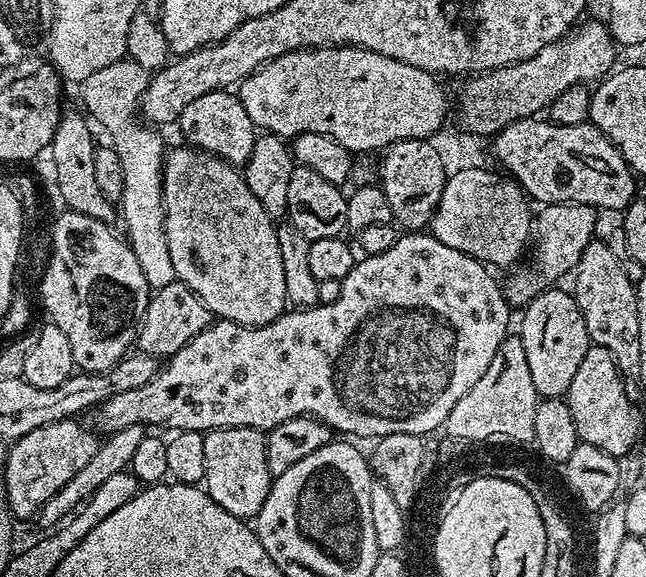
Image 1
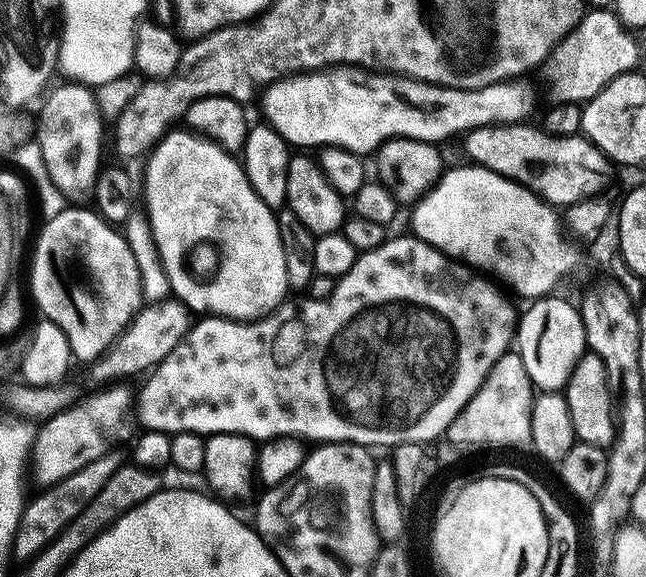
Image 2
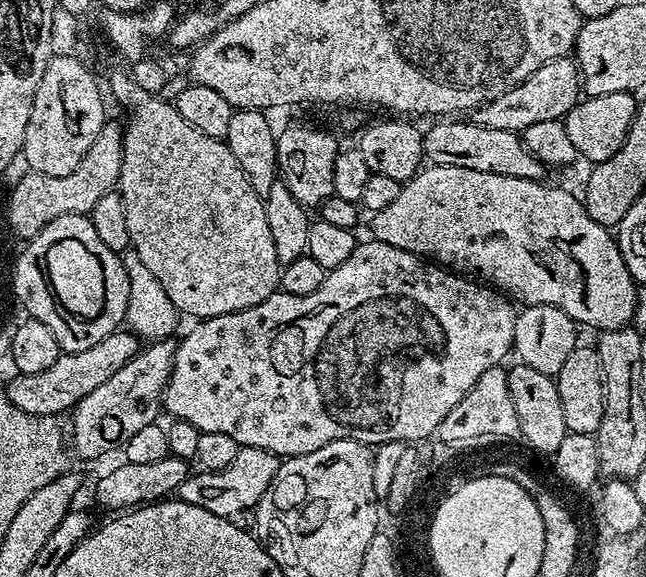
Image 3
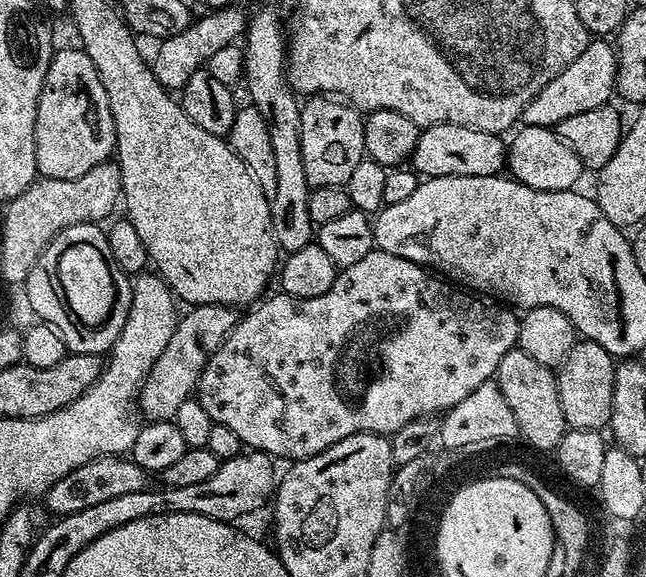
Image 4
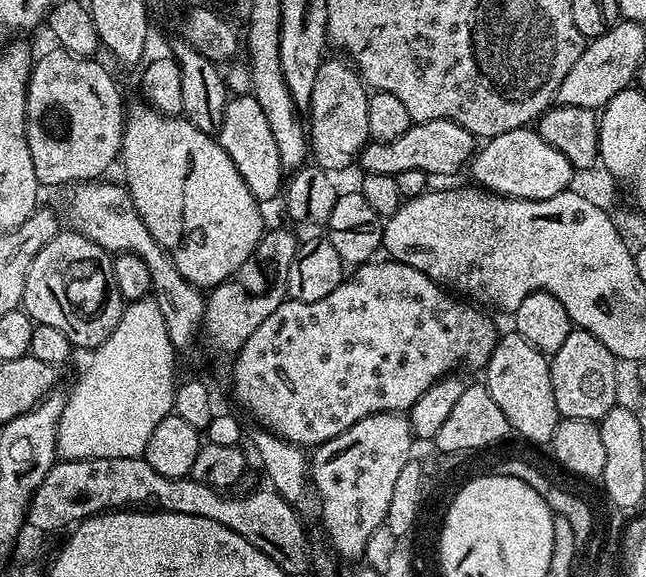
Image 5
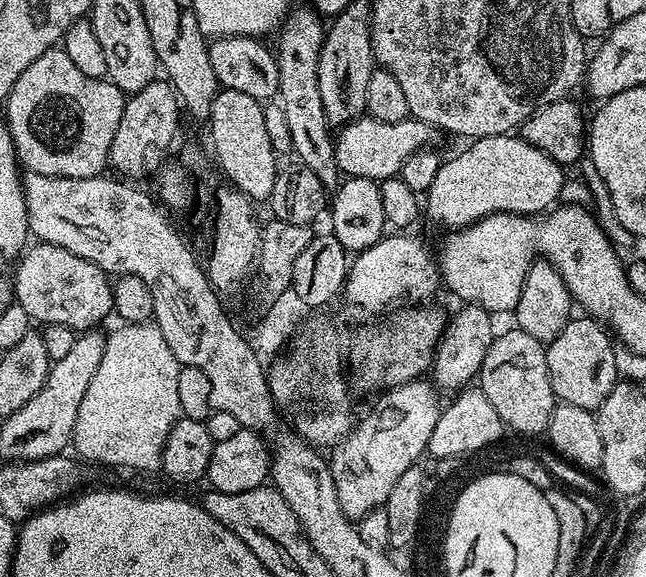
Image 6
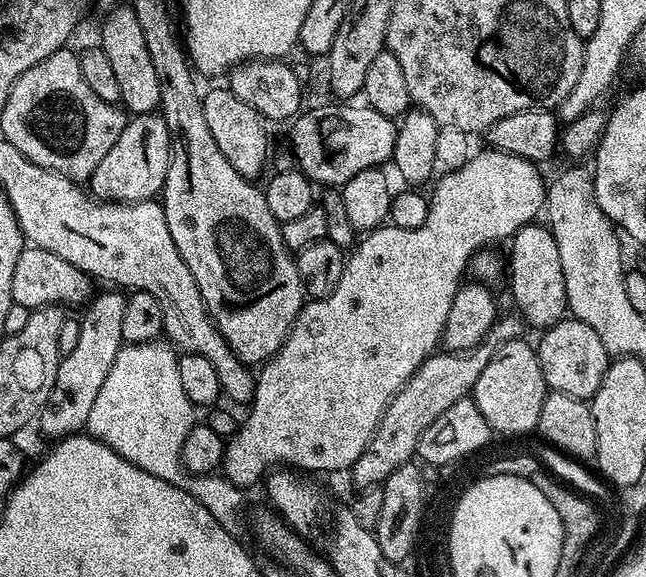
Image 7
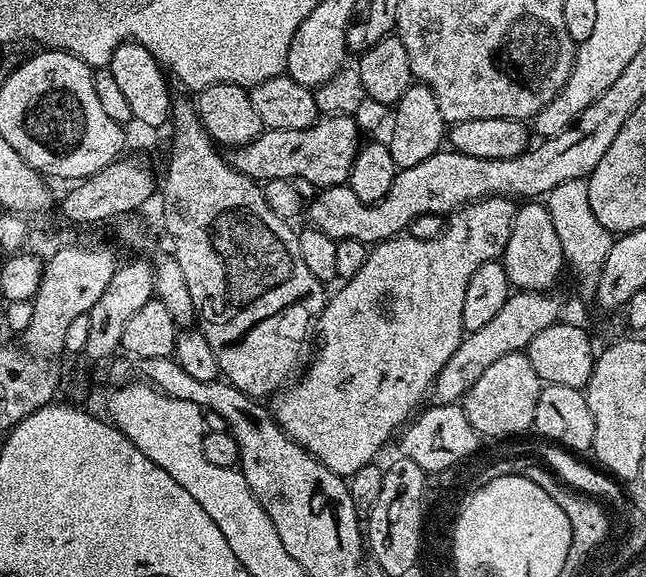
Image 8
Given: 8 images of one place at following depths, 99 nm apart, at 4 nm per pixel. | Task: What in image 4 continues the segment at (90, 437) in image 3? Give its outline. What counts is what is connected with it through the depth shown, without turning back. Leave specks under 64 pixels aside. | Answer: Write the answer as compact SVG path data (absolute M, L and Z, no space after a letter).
M198 304L187 309L188 313L179 317L174 334L162 350L162 358L154 362L150 374L144 380L140 389L138 408L141 413L148 415L149 421L175 421L178 406L186 402L197 391L200 375L206 362L222 346L222 342L236 325L238 312L235 307L227 304Z

